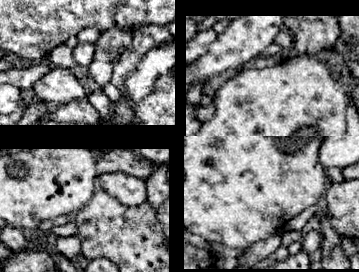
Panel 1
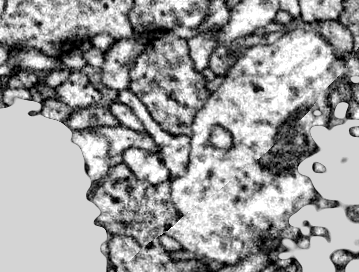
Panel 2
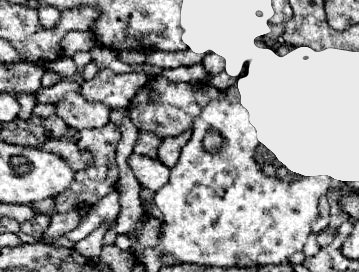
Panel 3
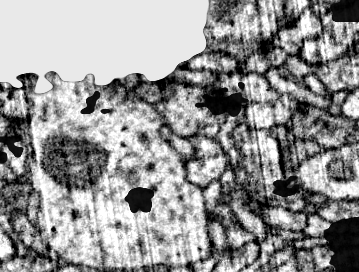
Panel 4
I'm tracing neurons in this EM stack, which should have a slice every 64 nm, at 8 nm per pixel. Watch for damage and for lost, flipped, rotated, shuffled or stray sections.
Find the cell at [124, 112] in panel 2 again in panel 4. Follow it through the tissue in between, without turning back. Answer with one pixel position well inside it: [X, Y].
[204, 147]

